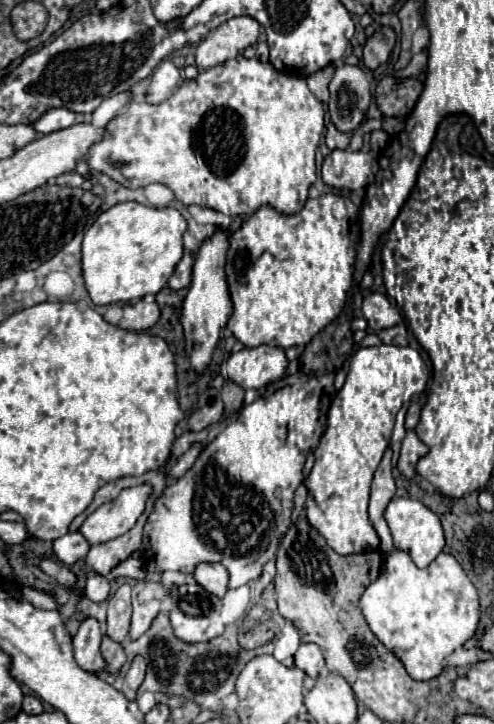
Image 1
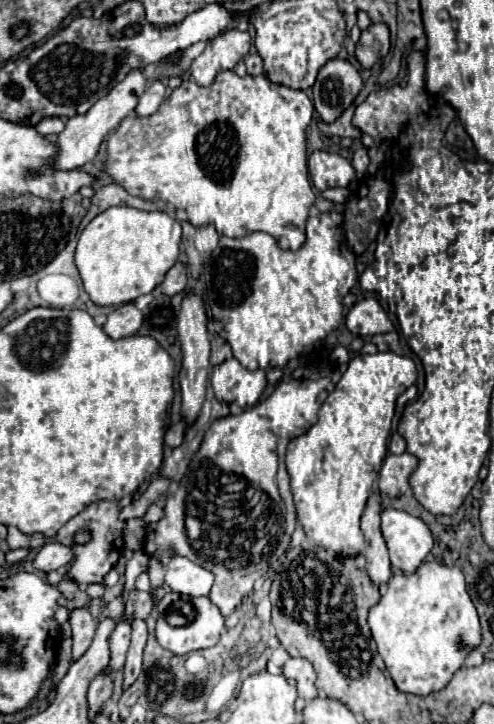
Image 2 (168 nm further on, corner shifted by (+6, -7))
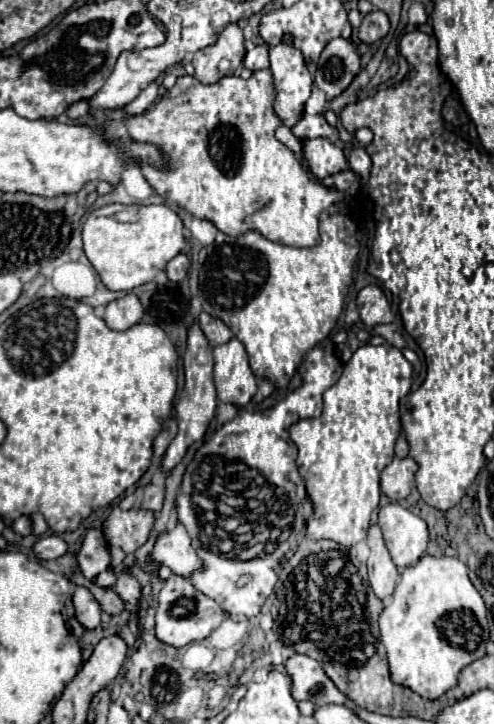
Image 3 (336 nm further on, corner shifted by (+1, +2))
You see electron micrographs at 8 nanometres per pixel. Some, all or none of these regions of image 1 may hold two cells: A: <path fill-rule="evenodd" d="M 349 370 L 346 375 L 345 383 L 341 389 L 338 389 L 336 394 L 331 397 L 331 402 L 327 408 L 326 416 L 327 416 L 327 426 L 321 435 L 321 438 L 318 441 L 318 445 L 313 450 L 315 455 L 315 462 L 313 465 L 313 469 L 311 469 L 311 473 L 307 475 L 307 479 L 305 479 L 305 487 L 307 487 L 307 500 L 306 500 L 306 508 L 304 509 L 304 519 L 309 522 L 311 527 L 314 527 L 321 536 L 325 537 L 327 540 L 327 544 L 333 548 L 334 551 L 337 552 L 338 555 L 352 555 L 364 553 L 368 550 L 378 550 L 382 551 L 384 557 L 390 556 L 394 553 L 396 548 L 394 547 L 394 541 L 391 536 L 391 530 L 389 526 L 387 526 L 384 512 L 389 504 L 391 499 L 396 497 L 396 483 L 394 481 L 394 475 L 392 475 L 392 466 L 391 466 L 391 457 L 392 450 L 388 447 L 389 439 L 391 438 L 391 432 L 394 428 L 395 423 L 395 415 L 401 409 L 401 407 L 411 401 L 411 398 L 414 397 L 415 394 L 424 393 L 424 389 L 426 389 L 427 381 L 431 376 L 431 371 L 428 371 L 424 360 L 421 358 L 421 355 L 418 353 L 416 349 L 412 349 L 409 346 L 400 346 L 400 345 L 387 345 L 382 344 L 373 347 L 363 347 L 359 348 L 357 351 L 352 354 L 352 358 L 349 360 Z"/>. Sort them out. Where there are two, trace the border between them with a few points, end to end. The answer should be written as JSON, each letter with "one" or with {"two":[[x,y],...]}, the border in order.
{"A":{"two":[[388,447],[382,454],[374,471],[367,504],[368,520],[378,536],[379,548]]}}

